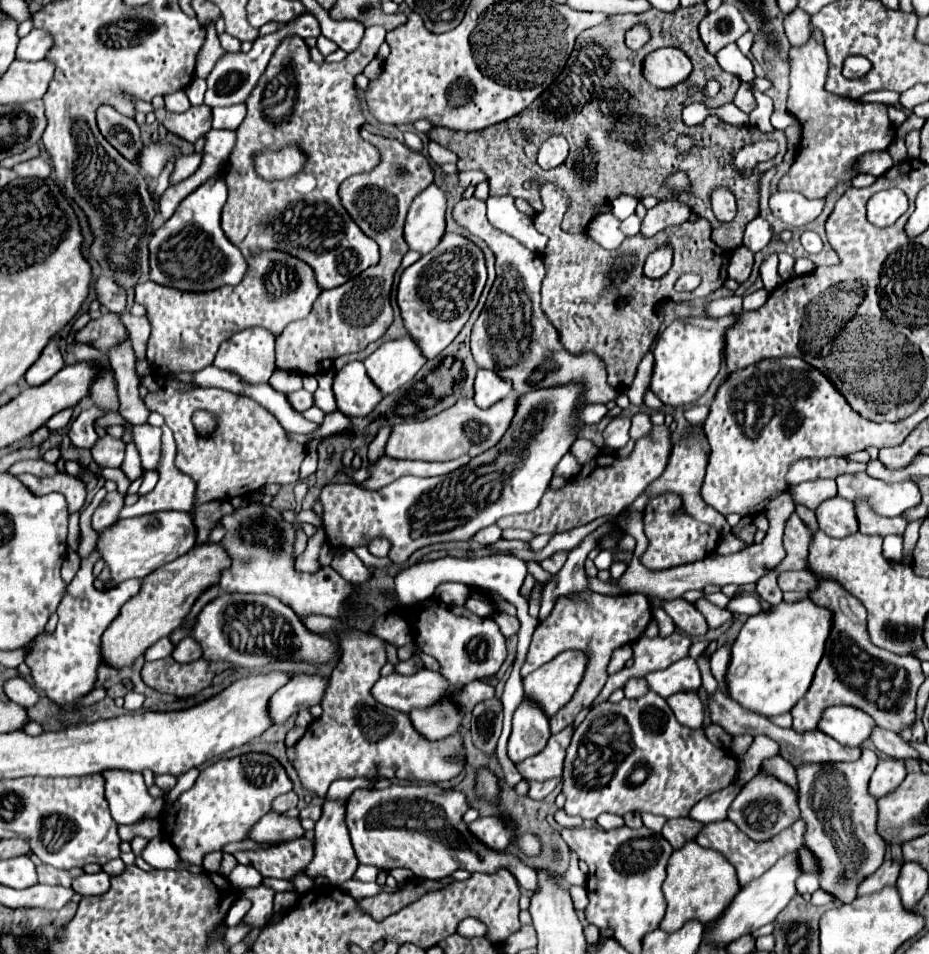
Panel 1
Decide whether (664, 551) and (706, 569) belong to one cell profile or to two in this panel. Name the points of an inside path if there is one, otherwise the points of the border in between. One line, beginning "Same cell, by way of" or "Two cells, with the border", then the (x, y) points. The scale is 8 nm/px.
Two cells, with the border (644, 511), (644, 529), (649, 539), (649, 547), (643, 554), (642, 563), (649, 570), (668, 570), (683, 564), (704, 560), (707, 556), (716, 553)

